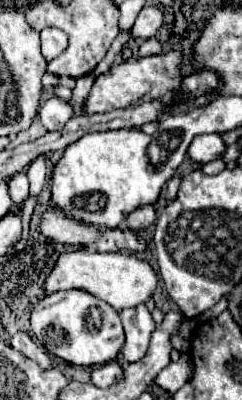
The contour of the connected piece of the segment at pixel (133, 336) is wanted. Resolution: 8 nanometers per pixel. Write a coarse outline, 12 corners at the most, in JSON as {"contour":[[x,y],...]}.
{"contour":[[146,305],[120,311],[128,363],[144,359],[156,329]]}

